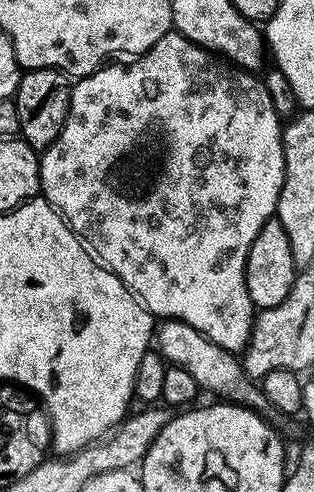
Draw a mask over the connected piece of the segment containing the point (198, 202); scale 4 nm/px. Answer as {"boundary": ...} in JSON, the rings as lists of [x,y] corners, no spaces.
{"boundary":[[[167,32],[158,38],[158,42],[154,42],[154,46],[150,46],[148,52],[141,52],[124,63],[128,64],[101,66],[73,83],[70,110],[62,126],[62,134],[58,134],[55,142],[40,156],[40,192],[43,199],[63,216],[68,227],[91,249],[96,259],[136,295],[136,299],[153,317],[181,320],[194,326],[194,330],[227,352],[243,353],[248,339],[252,337],[254,319],[254,305],[246,290],[246,258],[254,238],[258,238],[258,230],[262,230],[266,221],[276,214],[276,203],[284,181],[284,143],[280,137],[282,118],[274,110],[274,102],[270,102],[263,79],[199,48],[181,32]]]}

